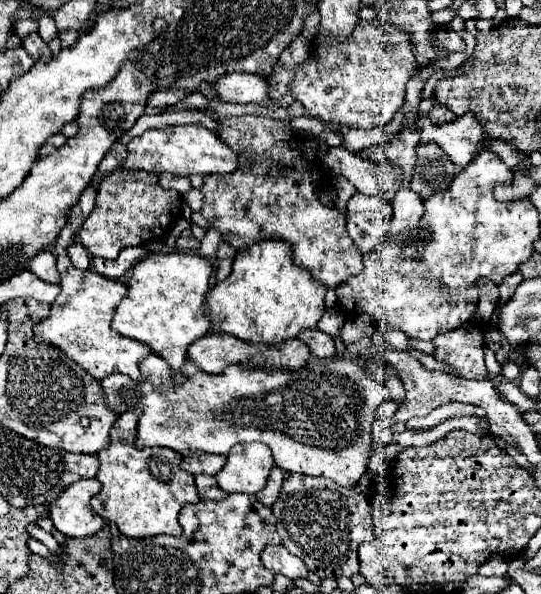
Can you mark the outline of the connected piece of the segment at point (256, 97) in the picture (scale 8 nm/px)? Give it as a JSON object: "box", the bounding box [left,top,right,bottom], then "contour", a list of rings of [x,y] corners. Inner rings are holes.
{"box":[215,73,271,107],"contour":[[[229,73],[217,81],[215,91],[225,103],[241,103],[241,105],[255,103],[271,107],[269,83],[259,75]]]}

